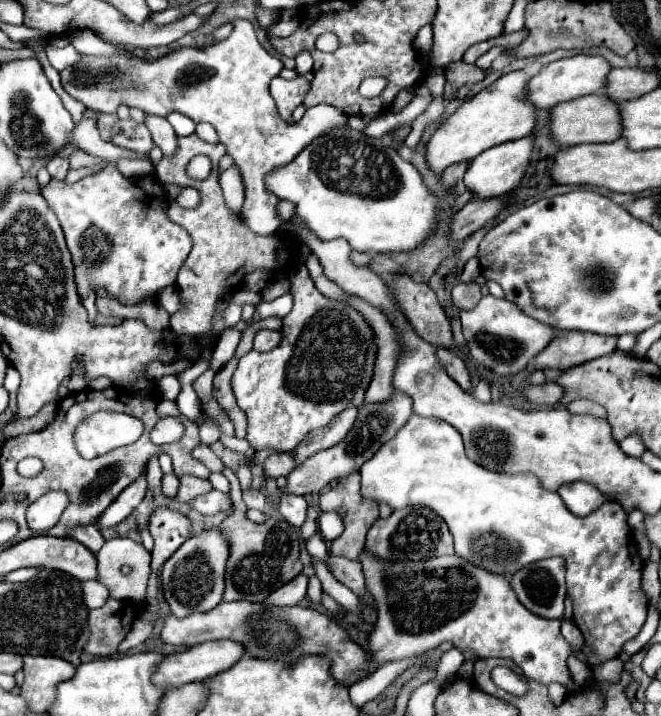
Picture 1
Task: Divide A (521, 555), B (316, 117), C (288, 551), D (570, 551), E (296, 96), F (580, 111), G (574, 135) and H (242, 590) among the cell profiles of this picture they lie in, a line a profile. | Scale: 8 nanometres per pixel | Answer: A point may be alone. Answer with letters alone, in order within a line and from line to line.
A D
B
C H
E
F G

